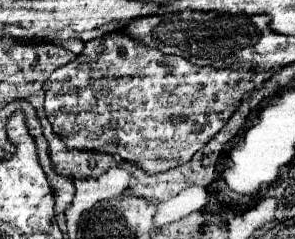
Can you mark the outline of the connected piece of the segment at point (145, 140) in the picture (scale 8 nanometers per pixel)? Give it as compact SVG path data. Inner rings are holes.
M107 33L107 35L99 37L99 39L91 39L91 41L85 43L85 51L83 51L75 61L71 61L71 63L63 65L61 69L53 71L53 73L49 75L49 79L45 81L43 87L45 87L45 113L47 113L47 119L51 121L53 131L63 137L63 141L65 141L65 145L67 145L69 149L95 149L95 151L111 153L111 155L117 157L117 159L133 161L133 163L141 165L147 173L167 171L167 169L171 169L171 167L177 167L177 165L181 165L181 163L191 161L191 157L229 121L229 117L235 113L235 109L239 107L239 103L241 103L241 99L247 95L247 91L253 89L253 87L249 87L247 73L243 73L243 71L239 71L239 69L237 69L237 71L235 71L235 69L229 69L229 83L213 83L213 77L211 77L209 83L205 83L207 77L201 75L201 67L195 67L195 65L179 63L177 69L179 69L179 73L175 73L175 67L173 67L173 73L169 73L169 75L173 75L173 77L177 75L183 83L163 83L163 55L161 55L161 51L151 49L151 47L145 47L143 43L131 39L131 37L123 35L123 33Z

